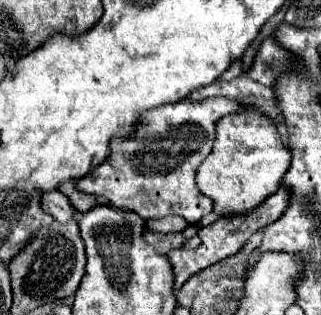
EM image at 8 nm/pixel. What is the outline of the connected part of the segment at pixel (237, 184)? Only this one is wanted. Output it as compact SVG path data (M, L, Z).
M245 105L239 113L223 117L215 131L217 139L211 155L207 155L197 169L197 185L201 193L213 199L217 215L247 213L279 189L279 181L287 171L291 153L281 143L275 123L251 105Z

